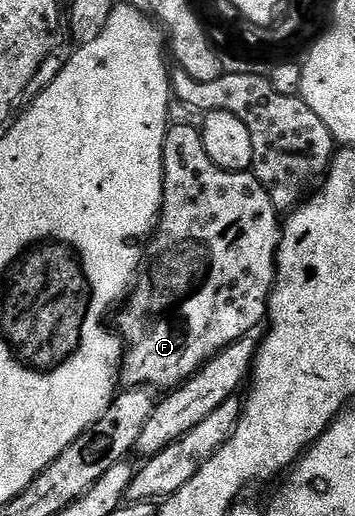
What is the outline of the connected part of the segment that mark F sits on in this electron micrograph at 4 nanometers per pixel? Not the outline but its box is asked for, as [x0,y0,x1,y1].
[119,124,283,391]

